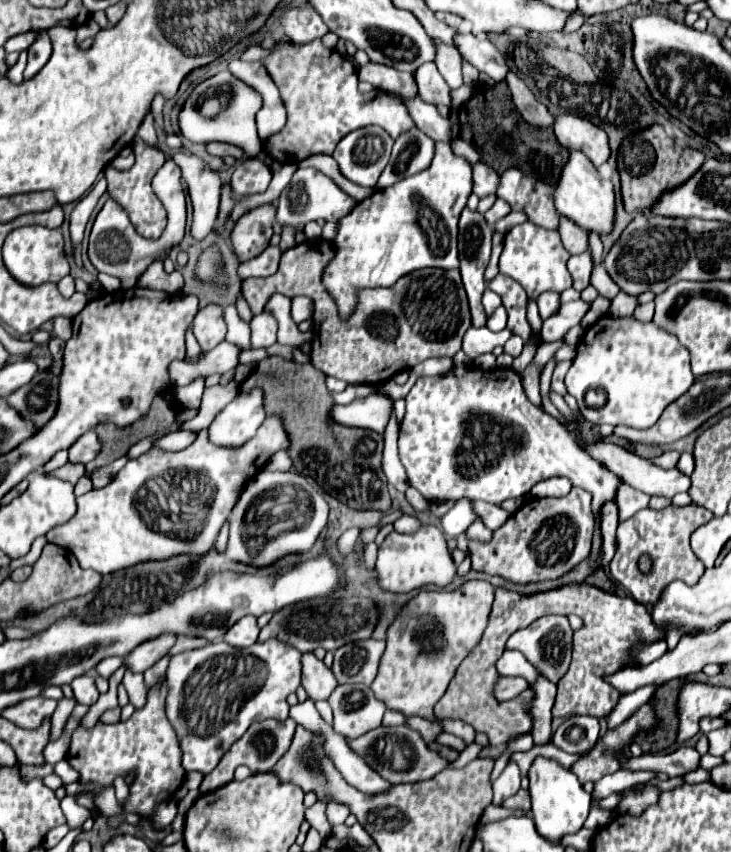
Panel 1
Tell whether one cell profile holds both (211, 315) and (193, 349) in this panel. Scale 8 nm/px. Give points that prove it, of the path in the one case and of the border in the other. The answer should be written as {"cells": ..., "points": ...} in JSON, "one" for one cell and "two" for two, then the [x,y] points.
{"cells":"two","points":[[191,327],[192,332],[194,332],[194,336],[196,336],[196,340],[198,340],[198,344],[200,344],[202,348],[202,353]]}

